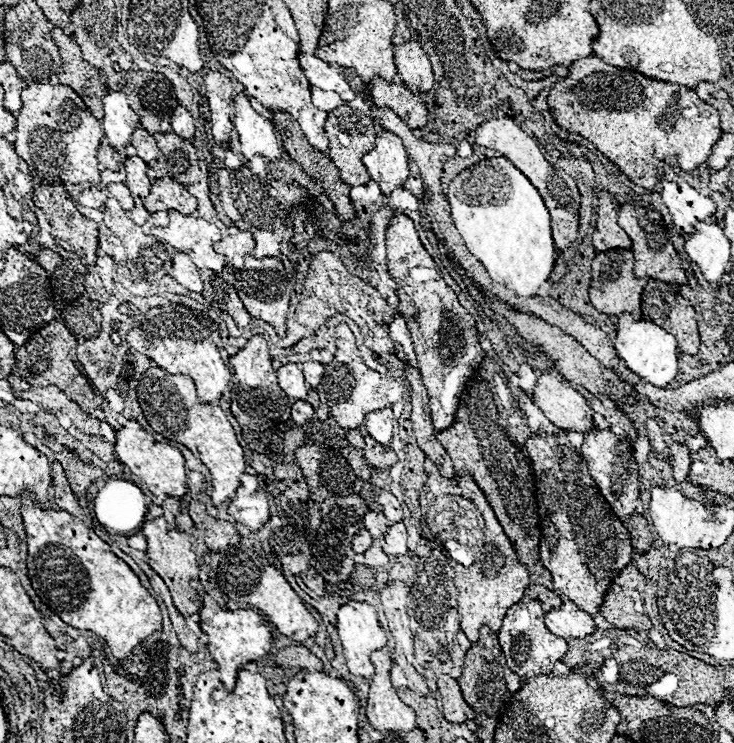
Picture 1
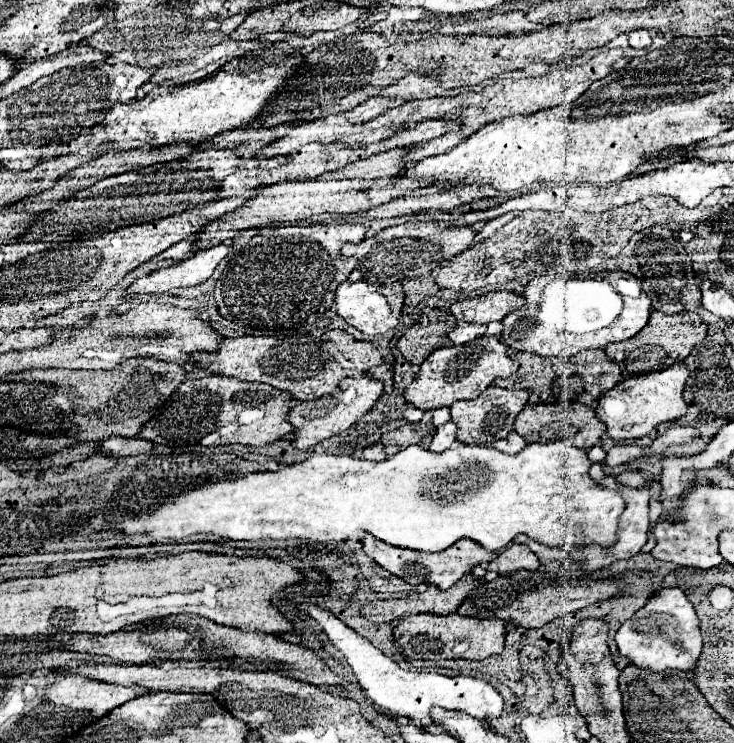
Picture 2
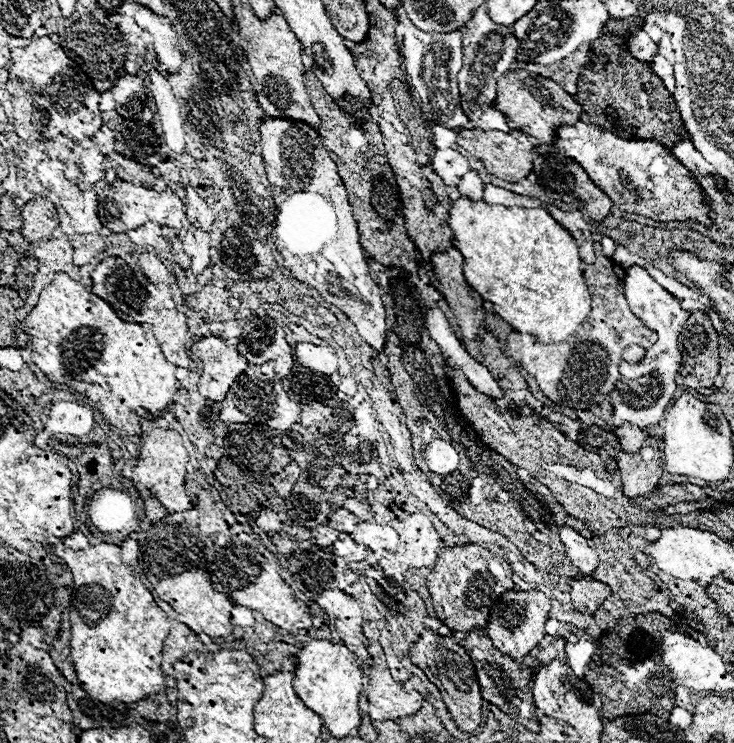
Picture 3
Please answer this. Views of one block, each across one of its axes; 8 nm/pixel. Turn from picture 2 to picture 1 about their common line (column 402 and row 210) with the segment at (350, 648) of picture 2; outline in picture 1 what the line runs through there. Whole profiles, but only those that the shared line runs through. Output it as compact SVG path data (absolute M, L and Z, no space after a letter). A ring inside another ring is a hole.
M670 166L662 176L662 200L672 214L678 234L692 234L698 222L716 214L716 204L712 198L692 188Z

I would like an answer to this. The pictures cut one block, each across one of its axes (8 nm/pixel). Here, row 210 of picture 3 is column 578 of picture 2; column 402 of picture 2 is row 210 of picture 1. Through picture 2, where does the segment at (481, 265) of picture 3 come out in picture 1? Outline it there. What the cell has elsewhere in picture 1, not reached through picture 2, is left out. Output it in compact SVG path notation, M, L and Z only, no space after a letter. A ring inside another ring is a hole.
M498 156L488 158L488 162L480 160L480 166L476 166L476 178L468 178L468 182L464 182L464 198L460 198L460 194L452 194L452 190L446 192L446 198L450 202L450 216L456 228L460 230L468 250L482 262L490 278L506 286L508 290L514 290L518 296L536 296L538 288L548 280L552 272L556 254L550 228L550 214L536 186L528 178L524 178L524 174L520 174L520 170L508 158Z

